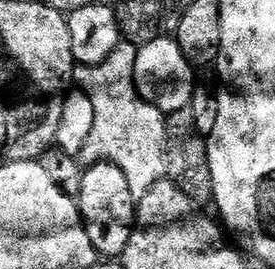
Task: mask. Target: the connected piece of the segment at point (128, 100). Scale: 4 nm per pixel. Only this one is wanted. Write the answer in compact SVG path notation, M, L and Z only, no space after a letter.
M118 45L108 59L99 65L83 65L75 68L74 81L81 92L92 99L92 111L96 111L96 119L92 123L92 135L88 135L88 143L84 143L84 151L78 153L78 160L83 166L108 164L115 165L124 173L124 179L128 181L128 187L136 199L141 199L151 187L166 177L166 117L156 107L147 103L136 91L134 86L134 68L136 67L136 55L139 46Z

